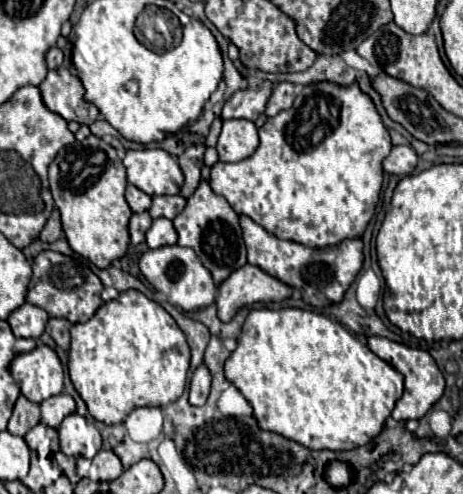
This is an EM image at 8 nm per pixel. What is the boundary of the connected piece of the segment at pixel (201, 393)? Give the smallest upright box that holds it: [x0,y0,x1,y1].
[190,365,210,407]

